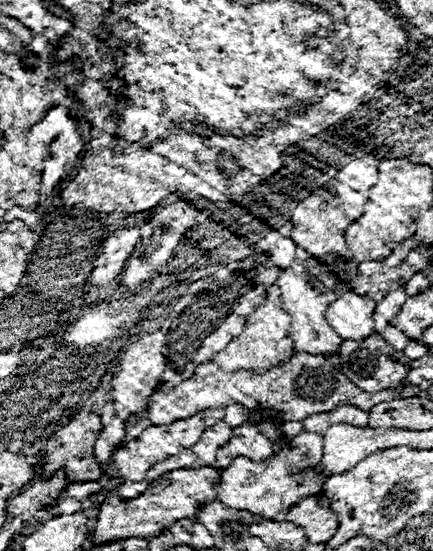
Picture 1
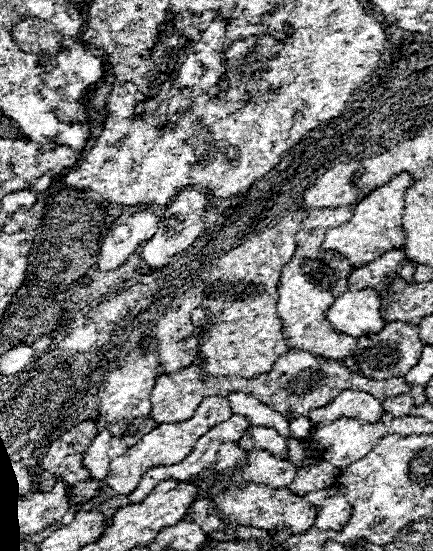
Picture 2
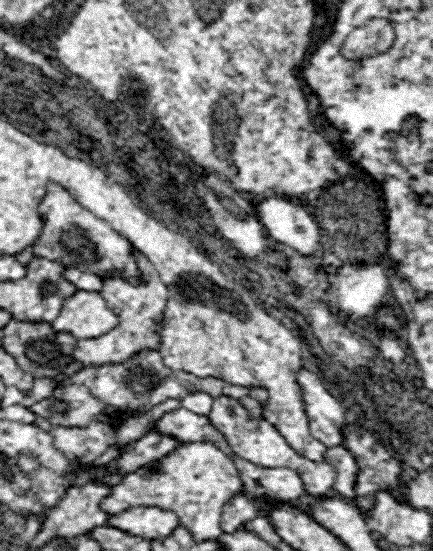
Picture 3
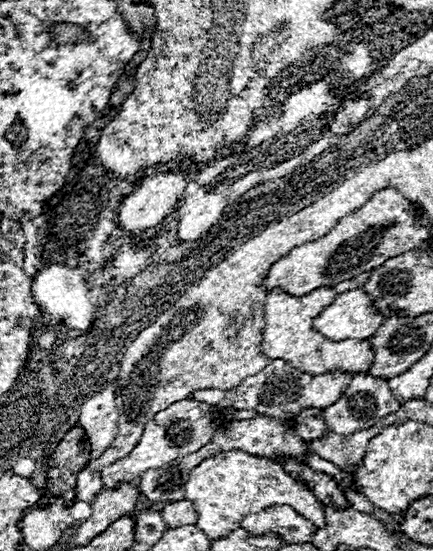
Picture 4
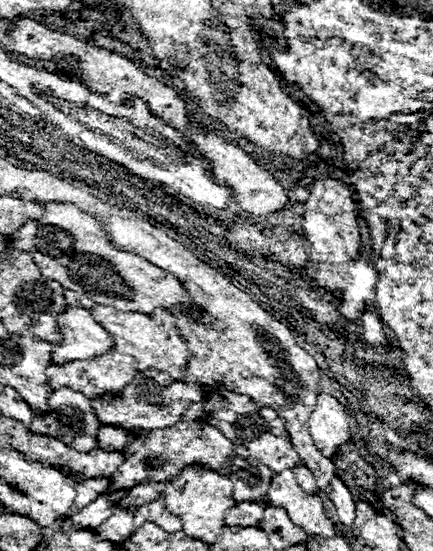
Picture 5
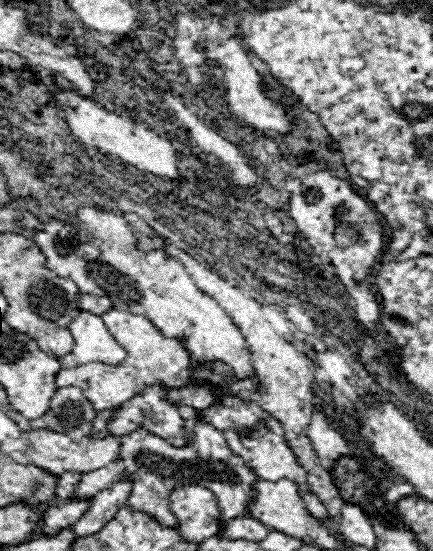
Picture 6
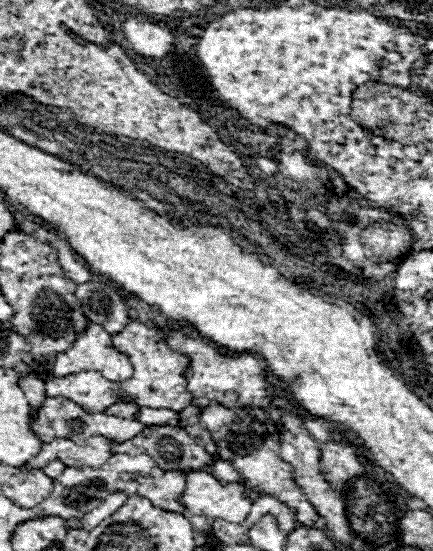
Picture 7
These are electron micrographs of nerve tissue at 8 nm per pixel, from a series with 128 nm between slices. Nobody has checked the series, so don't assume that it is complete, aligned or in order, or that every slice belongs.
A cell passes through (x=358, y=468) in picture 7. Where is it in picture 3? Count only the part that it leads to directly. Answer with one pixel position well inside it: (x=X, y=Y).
(x=325, y=412)

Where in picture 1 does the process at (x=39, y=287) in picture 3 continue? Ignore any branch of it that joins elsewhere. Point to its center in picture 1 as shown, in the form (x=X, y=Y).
(x=432, y=304)

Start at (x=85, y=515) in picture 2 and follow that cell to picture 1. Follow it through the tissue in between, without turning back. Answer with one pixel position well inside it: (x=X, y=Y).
(x=61, y=536)

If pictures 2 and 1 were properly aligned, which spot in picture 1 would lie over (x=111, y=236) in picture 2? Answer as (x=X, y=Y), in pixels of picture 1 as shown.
(x=112, y=238)

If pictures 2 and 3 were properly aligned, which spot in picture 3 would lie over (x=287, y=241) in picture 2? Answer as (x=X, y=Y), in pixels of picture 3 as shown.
(x=149, y=238)

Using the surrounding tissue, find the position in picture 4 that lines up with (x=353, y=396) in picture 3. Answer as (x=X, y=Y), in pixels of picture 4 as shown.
(x=75, y=396)

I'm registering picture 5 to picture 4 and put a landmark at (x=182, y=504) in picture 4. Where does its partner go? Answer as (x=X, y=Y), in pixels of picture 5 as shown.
(x=241, y=500)

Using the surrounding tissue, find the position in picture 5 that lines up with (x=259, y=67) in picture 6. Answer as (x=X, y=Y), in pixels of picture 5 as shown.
(x=259, y=62)

